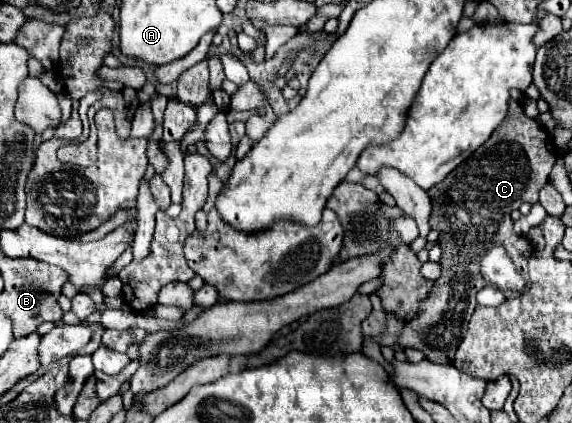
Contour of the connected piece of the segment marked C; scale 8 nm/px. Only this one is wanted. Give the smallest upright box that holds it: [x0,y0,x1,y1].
[397,100,555,364]

